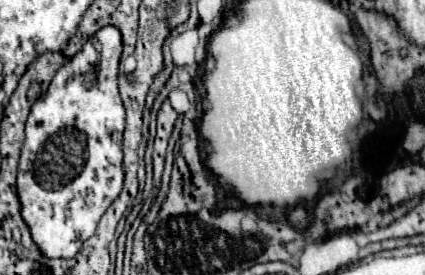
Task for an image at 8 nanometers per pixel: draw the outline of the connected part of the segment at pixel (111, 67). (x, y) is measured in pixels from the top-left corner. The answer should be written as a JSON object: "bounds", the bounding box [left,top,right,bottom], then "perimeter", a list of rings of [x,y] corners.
{"bounds":[18,28,124,258],"perimeter":[[[100,28],[84,48],[64,64],[50,88],[36,100],[26,122],[26,140],[18,164],[18,196],[22,218],[30,228],[34,244],[46,258],[74,258],[88,240],[102,214],[120,196],[124,186],[122,162],[122,132],[124,132],[124,104],[118,94],[118,62],[122,54],[122,38],[118,28]]]}

